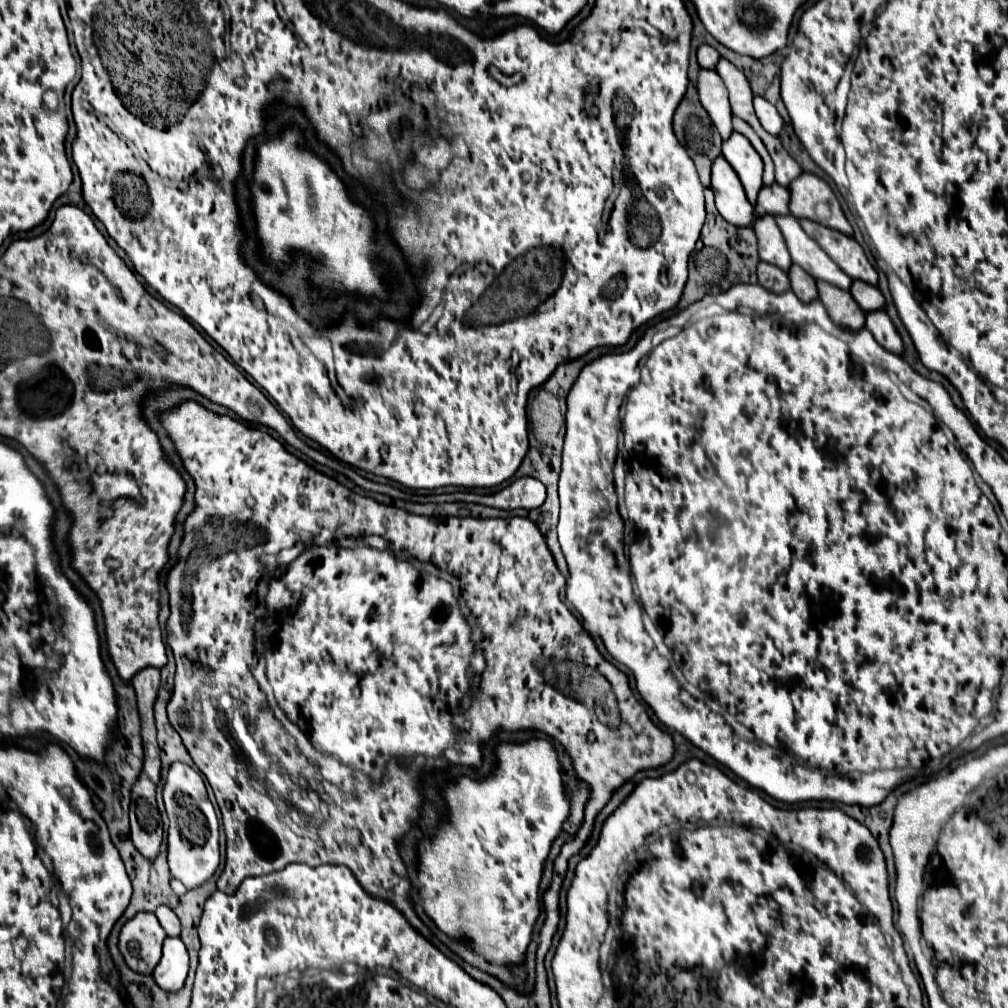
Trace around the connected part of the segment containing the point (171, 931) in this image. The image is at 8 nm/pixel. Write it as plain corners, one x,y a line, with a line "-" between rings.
157,906
155,916
159,918
159,922
161,922
163,930
167,932
167,936
179,936
181,926
179,926
179,918
175,916
173,910
169,910
167,906

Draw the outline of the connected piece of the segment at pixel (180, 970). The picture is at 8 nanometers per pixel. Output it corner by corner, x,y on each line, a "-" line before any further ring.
165,938
163,944
163,958
153,970
155,982
167,990
177,992
183,988
183,982
189,972
189,954
181,938

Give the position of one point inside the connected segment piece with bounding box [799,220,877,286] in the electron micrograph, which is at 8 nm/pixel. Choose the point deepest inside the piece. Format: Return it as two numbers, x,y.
843,250

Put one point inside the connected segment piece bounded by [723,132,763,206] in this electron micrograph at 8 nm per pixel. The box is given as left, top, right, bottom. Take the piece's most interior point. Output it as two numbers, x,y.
737,151

